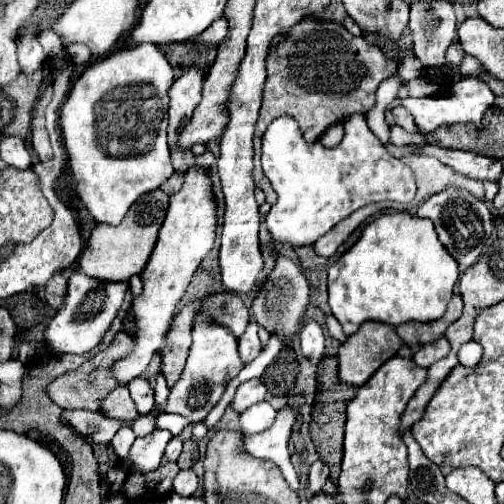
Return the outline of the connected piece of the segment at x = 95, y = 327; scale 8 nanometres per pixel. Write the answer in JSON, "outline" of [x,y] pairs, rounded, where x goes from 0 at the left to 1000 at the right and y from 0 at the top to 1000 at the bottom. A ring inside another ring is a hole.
{"outline":[[[159,540],[139,548],[123,607],[111,615],[111,623],[99,631],[99,639],[87,651],[87,675],[95,694],[103,702],[135,702],[135,698],[167,702],[183,694],[202,675],[234,611],[242,607],[250,575],[254,575],[254,563],[246,560],[198,560]]]}

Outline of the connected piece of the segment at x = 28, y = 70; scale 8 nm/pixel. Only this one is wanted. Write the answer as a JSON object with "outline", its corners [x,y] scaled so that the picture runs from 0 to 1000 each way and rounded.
{"outline":[[[40,67],[32,79],[36,91],[36,127],[44,135],[48,147],[63,147],[71,143],[83,123],[87,123],[87,103],[83,91],[75,87],[67,67]]]}

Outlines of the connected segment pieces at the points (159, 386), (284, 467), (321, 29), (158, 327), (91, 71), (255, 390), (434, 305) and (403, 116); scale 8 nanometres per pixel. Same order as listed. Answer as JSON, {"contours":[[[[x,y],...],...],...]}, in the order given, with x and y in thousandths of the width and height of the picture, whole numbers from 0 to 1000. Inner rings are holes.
{"contours":[[[[313,742],[313,750],[310,750],[306,778],[310,778],[310,806],[325,806],[325,798],[333,794],[337,770],[329,766],[329,754],[325,754],[325,746],[321,746],[321,742]]],[[[583,782],[571,790],[571,798],[552,813],[548,837],[516,857],[504,861],[500,869],[484,865],[484,885],[488,893],[504,905],[504,909],[520,909],[520,913],[540,913],[556,925],[563,948],[571,960],[579,960],[583,976],[595,972],[595,956],[591,944],[583,937],[583,925],[575,917],[575,901],[571,901],[571,873],[579,861],[579,845],[587,837],[587,825],[595,817],[595,806],[603,802],[603,786],[599,782]]],[[[603,36],[536,95],[528,135],[532,151],[504,262],[504,353],[508,369],[528,385],[528,401],[544,405],[548,381],[516,333],[516,274],[532,242],[556,226],[575,226],[591,238],[603,278],[627,282],[655,246],[679,242],[702,222],[726,226],[746,202],[742,187],[750,167],[786,143],[786,123],[770,119],[746,87],[726,79],[722,67],[698,71],[675,44]]],[[[381,329],[369,341],[369,357],[361,373],[337,389],[337,409],[329,421],[329,437],[313,460],[310,488],[298,504],[290,532],[282,536],[282,583],[262,599],[262,623],[270,639],[266,690],[246,710],[230,714],[218,726],[218,746],[230,750],[234,762],[250,766],[258,754],[274,750],[298,722],[302,706],[321,690],[337,639],[349,623],[353,603],[361,599],[369,571],[393,536],[405,508],[421,496],[429,472],[429,425],[433,413],[421,401],[421,349],[413,337]]],[[[278,87],[266,95],[250,95],[250,99],[234,99],[194,123],[187,123],[183,131],[175,131],[167,139],[167,147],[147,163],[131,202],[119,214],[119,254],[123,254],[123,270],[127,270],[127,290],[135,302],[135,321],[139,321],[139,337],[143,349],[151,357],[151,381],[159,389],[159,397],[167,401],[167,409],[175,413],[175,421],[183,425],[183,433],[190,440],[206,440],[218,448],[230,448],[242,440],[246,425],[254,421],[254,413],[286,385],[286,381],[302,381],[313,377],[329,357],[337,357],[337,349],[349,341],[337,317],[337,298],[333,298],[333,282],[329,282],[329,250],[333,250],[333,175],[345,163],[345,143],[341,131],[333,127],[333,119],[325,115],[325,107],[313,99],[313,91],[302,87]]],[[[500,750],[500,754],[472,766],[464,794],[460,794],[460,806],[468,817],[484,817],[484,810],[492,810],[508,798],[520,798],[524,786],[528,786],[528,766],[520,762],[516,750]]],[[[806,421],[758,425],[754,433],[734,440],[718,456],[710,480],[651,532],[651,603],[687,667],[702,663],[714,643],[730,635],[762,639],[774,647],[790,647],[810,635],[869,635],[881,627],[909,544],[913,540],[905,516],[873,484],[861,444],[849,433],[813,429]]],[[[782,210],[778,214],[778,230],[786,238],[790,250],[798,250],[806,262],[825,262],[825,246],[821,246],[821,234],[810,226],[810,218],[802,218],[798,210]]]]}

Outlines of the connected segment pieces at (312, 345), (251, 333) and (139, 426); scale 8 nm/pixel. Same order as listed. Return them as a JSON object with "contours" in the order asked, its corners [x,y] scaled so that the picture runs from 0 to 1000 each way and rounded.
{"contours":[[[[611,635],[595,647],[591,659],[595,671],[595,687],[599,687],[599,702],[607,710],[615,710],[623,722],[635,718],[635,710],[643,706],[643,659],[639,647],[623,635]]],[[[496,643],[492,655],[472,671],[472,698],[484,722],[500,718],[520,698],[520,683],[512,671],[512,643]]],[[[282,825],[278,833],[270,833],[270,837],[262,841],[262,853],[270,857],[270,865],[290,865],[290,861],[302,859],[302,853],[306,853],[302,829],[298,829],[298,825]]]]}

